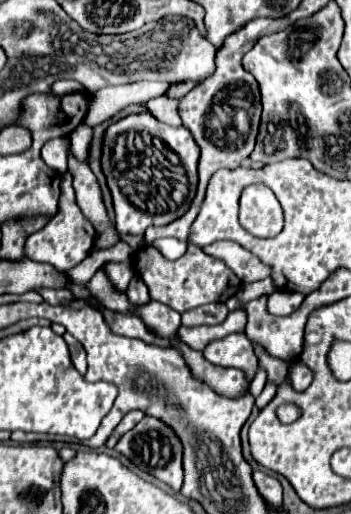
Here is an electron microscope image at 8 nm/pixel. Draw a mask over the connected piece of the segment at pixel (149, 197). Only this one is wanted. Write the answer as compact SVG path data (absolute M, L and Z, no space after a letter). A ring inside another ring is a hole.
M130 114L106 130L104 152L102 152L102 170L108 178L108 186L114 198L116 210L116 228L124 236L142 236L148 226L162 226L178 220L188 212L198 186L198 164L200 148L194 142L188 128L170 128L158 122L152 114Z

